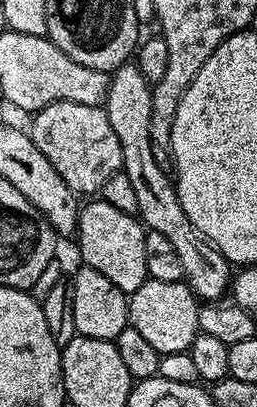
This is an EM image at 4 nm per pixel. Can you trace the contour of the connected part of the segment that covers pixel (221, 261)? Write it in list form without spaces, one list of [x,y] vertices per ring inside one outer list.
[[[128,62],[122,68],[116,68],[111,76],[111,85],[107,91],[105,107],[109,126],[117,133],[117,142],[121,142],[123,155],[122,172],[129,178],[137,198],[137,216],[150,231],[165,234],[169,238],[173,250],[177,250],[177,258],[181,262],[183,280],[196,297],[203,302],[218,301],[222,292],[226,293],[233,272],[227,259],[217,249],[200,236],[199,232],[189,222],[185,210],[181,210],[181,202],[175,193],[172,177],[157,161],[153,159],[153,146],[149,142],[149,118],[151,117],[152,85],[141,75],[134,63]]]

